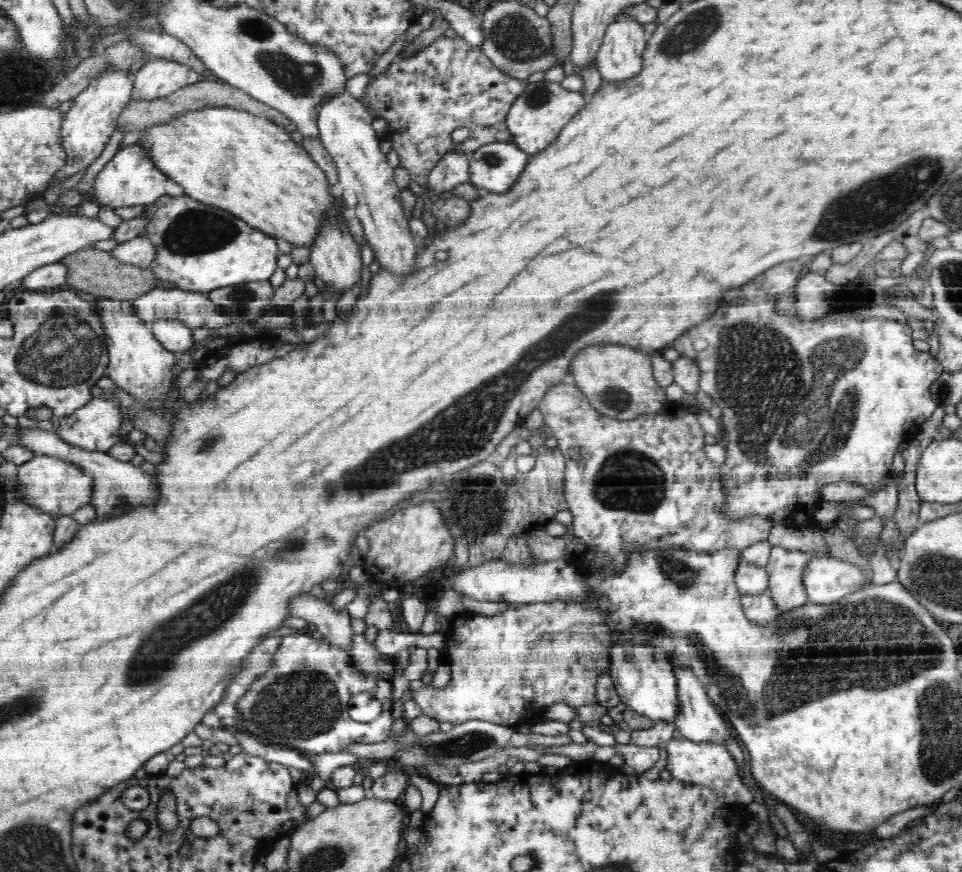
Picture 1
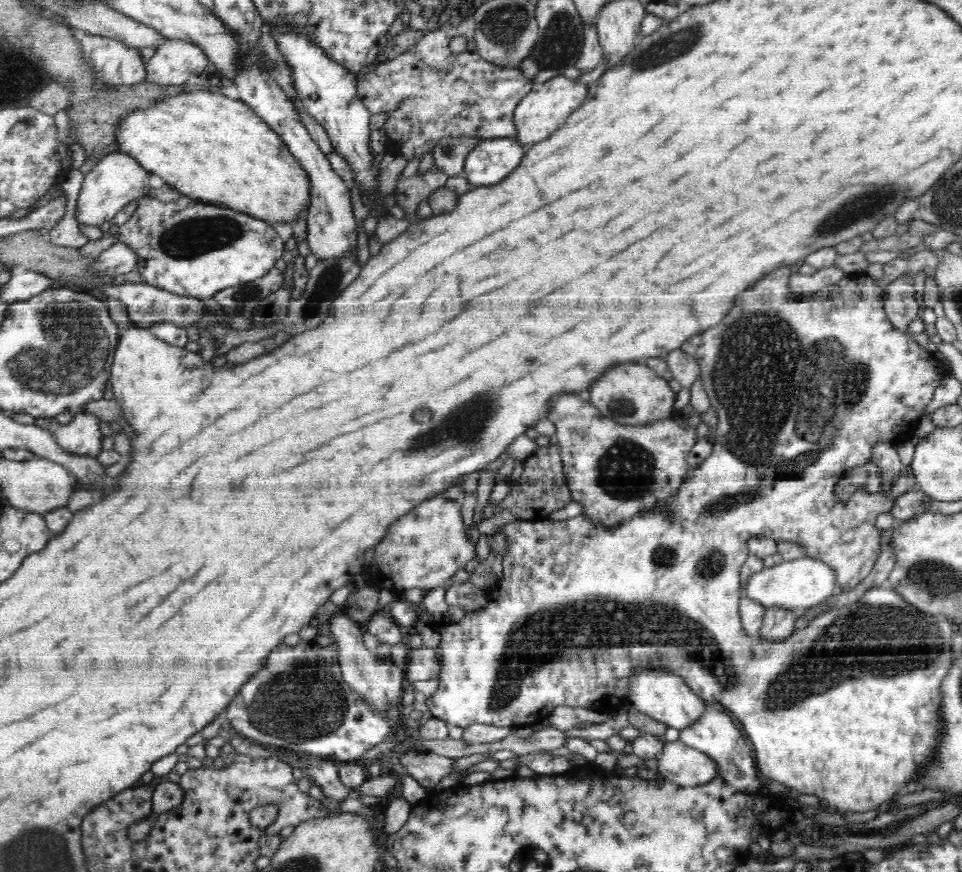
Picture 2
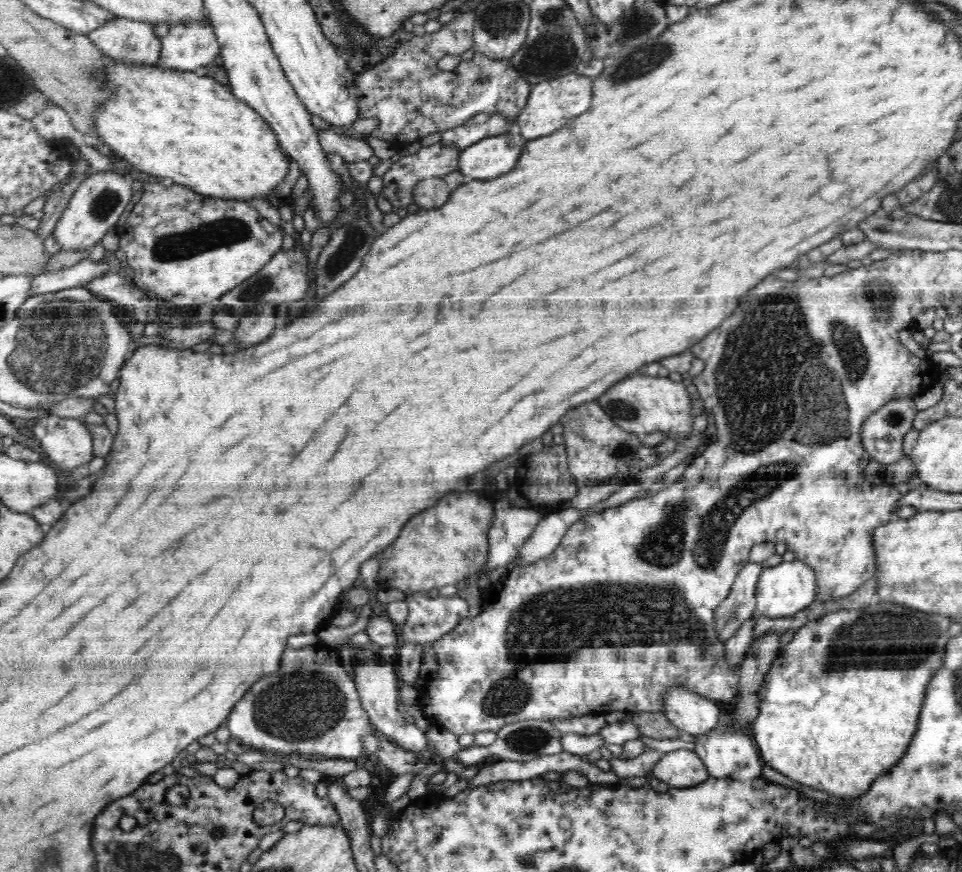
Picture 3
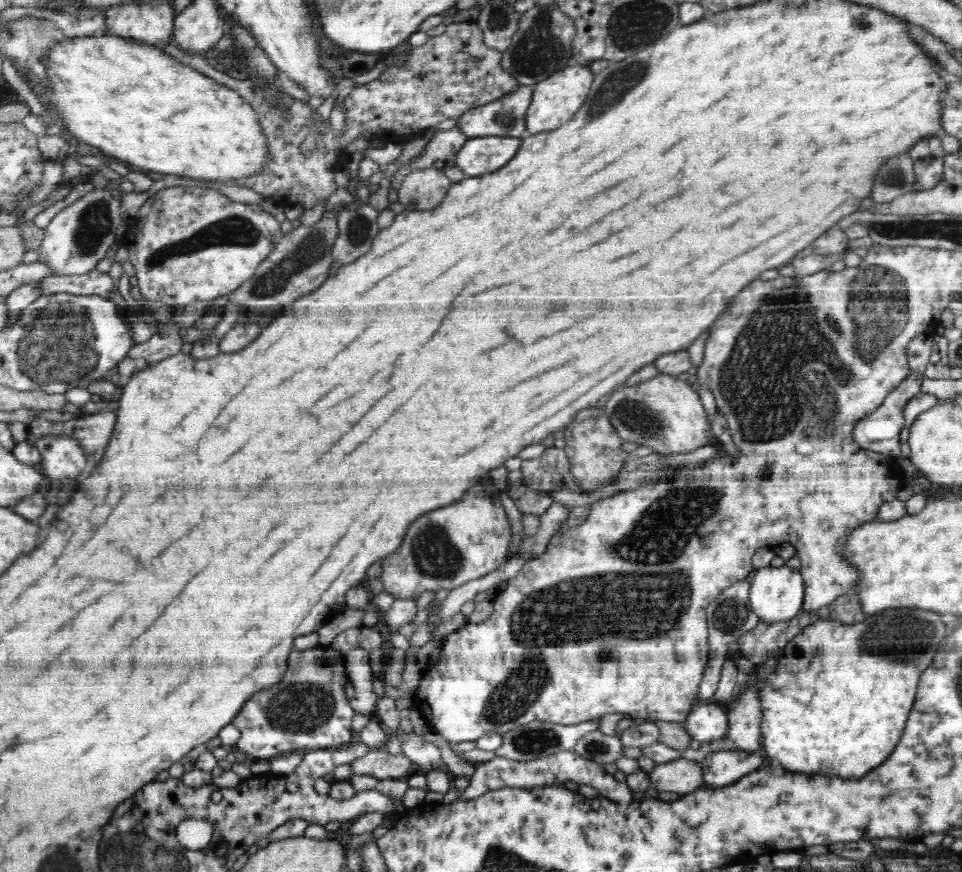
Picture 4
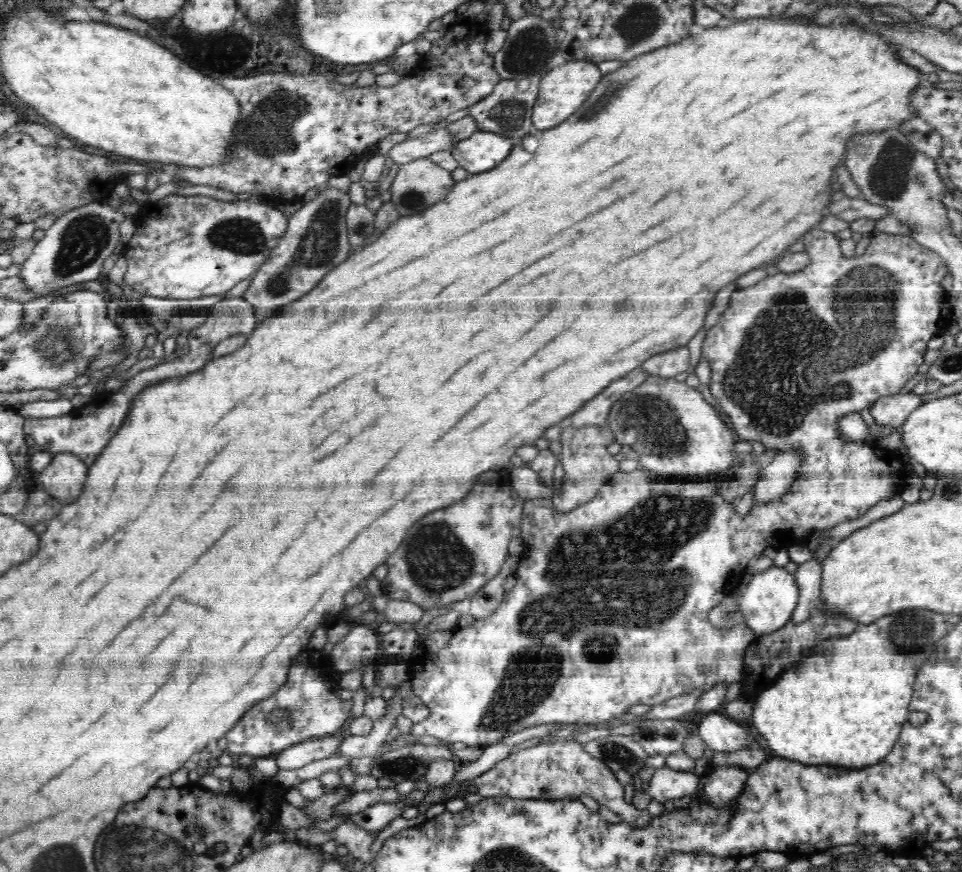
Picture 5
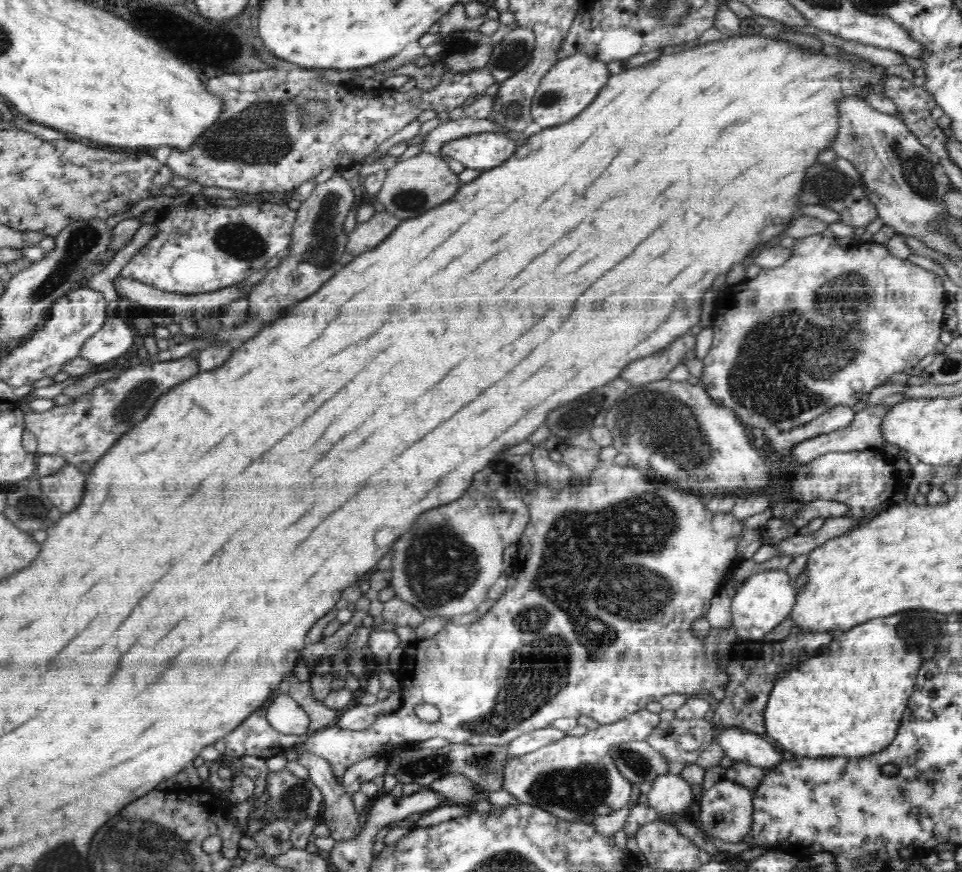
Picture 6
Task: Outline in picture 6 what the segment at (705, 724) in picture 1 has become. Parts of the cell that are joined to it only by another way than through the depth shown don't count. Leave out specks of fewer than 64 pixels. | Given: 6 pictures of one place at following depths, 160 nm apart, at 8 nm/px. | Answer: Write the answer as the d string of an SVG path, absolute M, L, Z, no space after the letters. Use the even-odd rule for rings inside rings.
M724 778L700 794L695 823L698 824L700 830L705 832L705 834L712 835L718 840L724 840L724 842L736 844L736 842L741 842L749 834L753 823L752 813L752 790Z

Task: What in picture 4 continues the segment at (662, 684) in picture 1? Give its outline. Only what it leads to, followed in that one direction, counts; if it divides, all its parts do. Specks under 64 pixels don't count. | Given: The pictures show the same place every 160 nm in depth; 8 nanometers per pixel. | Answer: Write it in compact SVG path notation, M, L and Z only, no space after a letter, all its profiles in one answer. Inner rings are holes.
M696 702L687 715L684 727L692 739L710 743L727 735L728 715L715 702Z

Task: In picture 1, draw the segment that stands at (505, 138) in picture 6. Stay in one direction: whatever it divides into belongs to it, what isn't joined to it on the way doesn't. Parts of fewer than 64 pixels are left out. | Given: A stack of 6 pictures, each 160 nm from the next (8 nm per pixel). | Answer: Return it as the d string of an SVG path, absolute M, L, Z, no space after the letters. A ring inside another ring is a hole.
M511 140L484 144L470 156L469 182L482 192L508 192L520 178L529 158Z

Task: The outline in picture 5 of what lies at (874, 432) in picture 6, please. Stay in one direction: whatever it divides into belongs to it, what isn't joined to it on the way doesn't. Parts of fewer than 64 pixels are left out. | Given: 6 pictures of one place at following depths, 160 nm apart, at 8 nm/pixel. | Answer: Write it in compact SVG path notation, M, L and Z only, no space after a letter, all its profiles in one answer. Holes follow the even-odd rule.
M898 393L883 396L871 406L871 415L879 425L900 428L908 414L924 403L915 393ZM791 449L774 456L774 461L761 470L759 480L753 486L754 504L770 502L782 496L788 487L796 480L798 470L802 466L802 453Z

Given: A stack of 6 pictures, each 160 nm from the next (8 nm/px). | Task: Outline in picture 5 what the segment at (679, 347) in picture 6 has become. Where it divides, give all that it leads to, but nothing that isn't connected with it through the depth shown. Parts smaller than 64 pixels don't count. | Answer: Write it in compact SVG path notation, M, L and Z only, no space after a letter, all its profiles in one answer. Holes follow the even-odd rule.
M688 347L674 348L651 356L642 364L642 369L649 375L672 378L680 372L686 371L690 362Z

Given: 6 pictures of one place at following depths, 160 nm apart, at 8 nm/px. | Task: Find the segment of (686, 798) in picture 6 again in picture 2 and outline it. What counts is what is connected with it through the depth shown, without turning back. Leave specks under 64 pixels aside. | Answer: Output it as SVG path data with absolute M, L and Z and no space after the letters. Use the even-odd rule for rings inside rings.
M680 740L663 746L657 768L659 779L673 787L706 784L719 776L714 759Z

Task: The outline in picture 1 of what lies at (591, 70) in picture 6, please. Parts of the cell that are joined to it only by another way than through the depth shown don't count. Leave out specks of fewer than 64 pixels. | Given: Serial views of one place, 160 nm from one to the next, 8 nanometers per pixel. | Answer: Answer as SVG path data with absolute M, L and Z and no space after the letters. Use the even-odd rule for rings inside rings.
M545 79L535 83L527 83L526 91L512 104L505 123L511 132L511 141L530 156L548 148L556 140L564 124L572 120L573 115L588 105L588 99L582 92L565 90L560 82L550 82Z

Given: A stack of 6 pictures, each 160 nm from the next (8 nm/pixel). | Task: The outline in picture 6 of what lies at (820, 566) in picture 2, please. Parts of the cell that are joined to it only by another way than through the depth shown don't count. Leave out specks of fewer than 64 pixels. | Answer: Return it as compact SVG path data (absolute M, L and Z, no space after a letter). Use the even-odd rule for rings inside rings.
M785 570L758 572L743 579L743 583L731 598L732 628L736 628L740 639L763 639L770 630L774 630L782 620L788 618L792 606L796 604L797 590Z

